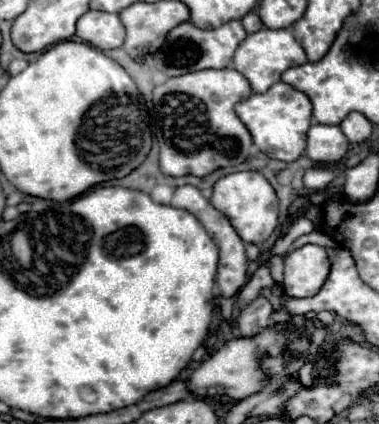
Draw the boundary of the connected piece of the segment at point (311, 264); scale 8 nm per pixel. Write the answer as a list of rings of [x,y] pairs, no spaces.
[[[307,244],[285,258],[283,288],[293,298],[315,296],[329,276],[331,260],[321,246]]]

